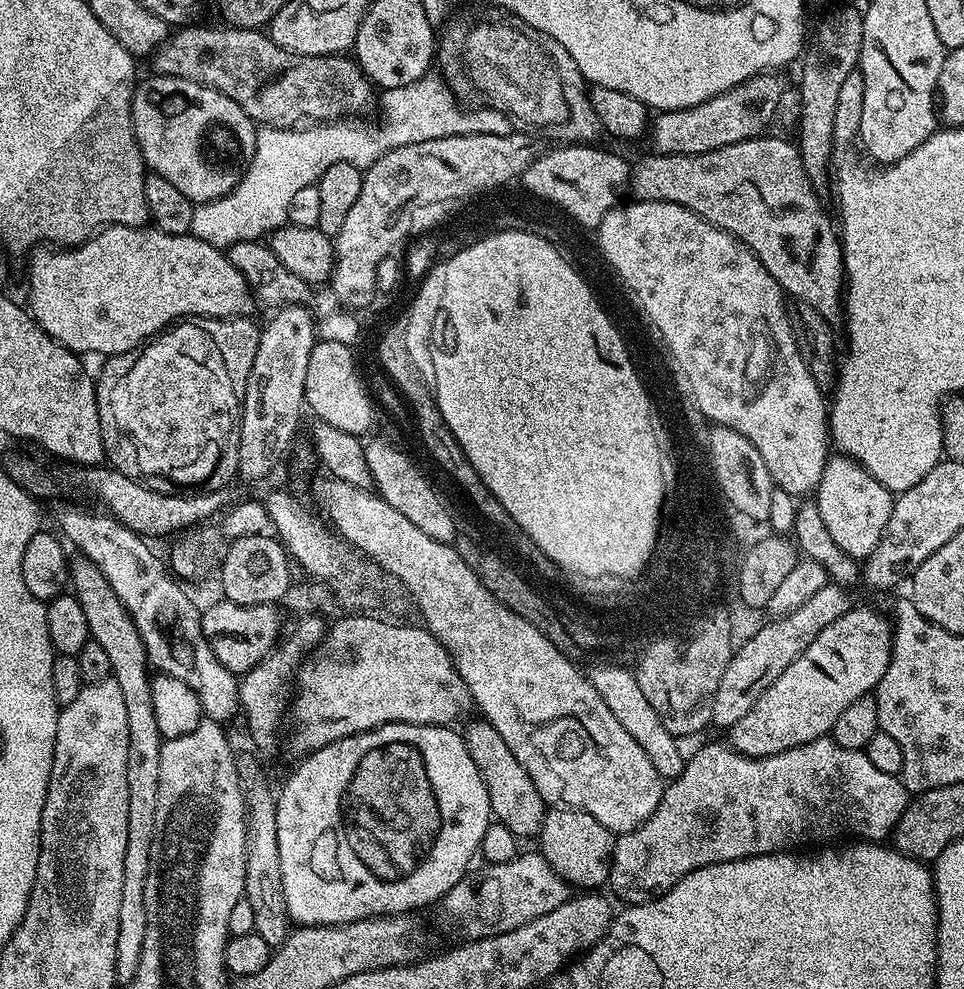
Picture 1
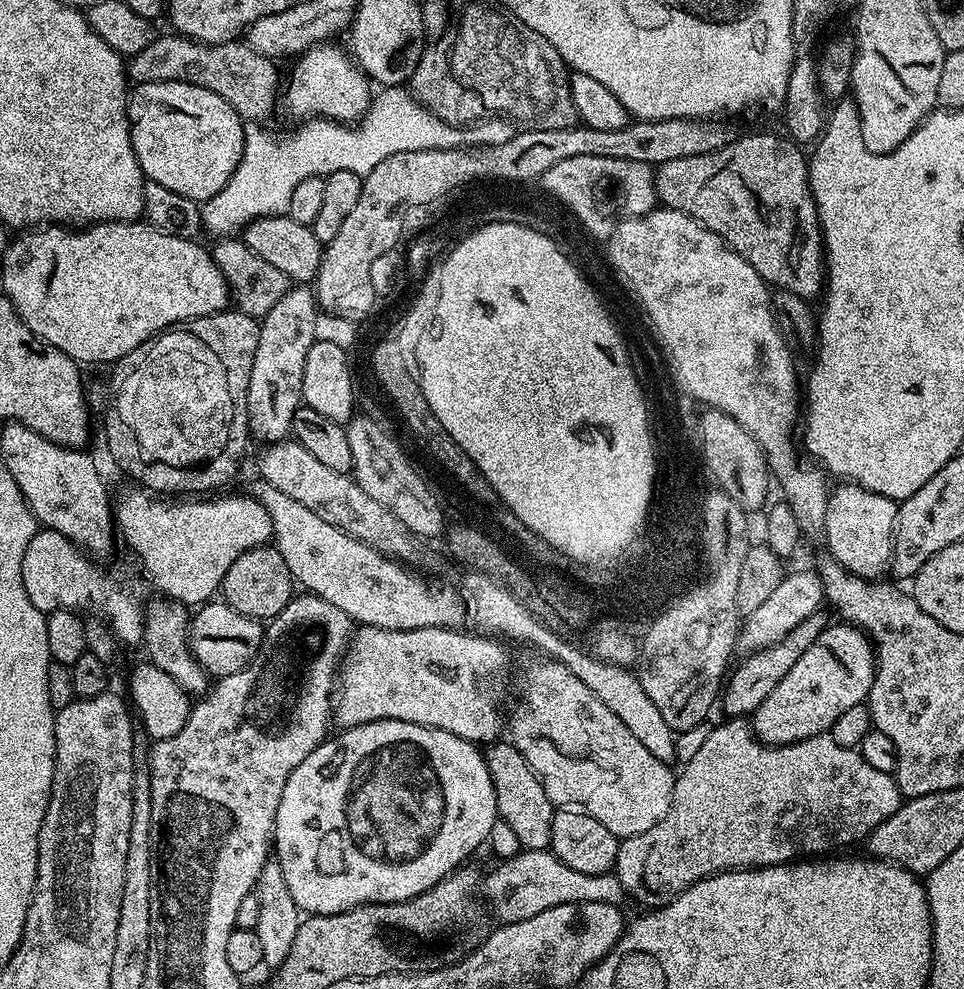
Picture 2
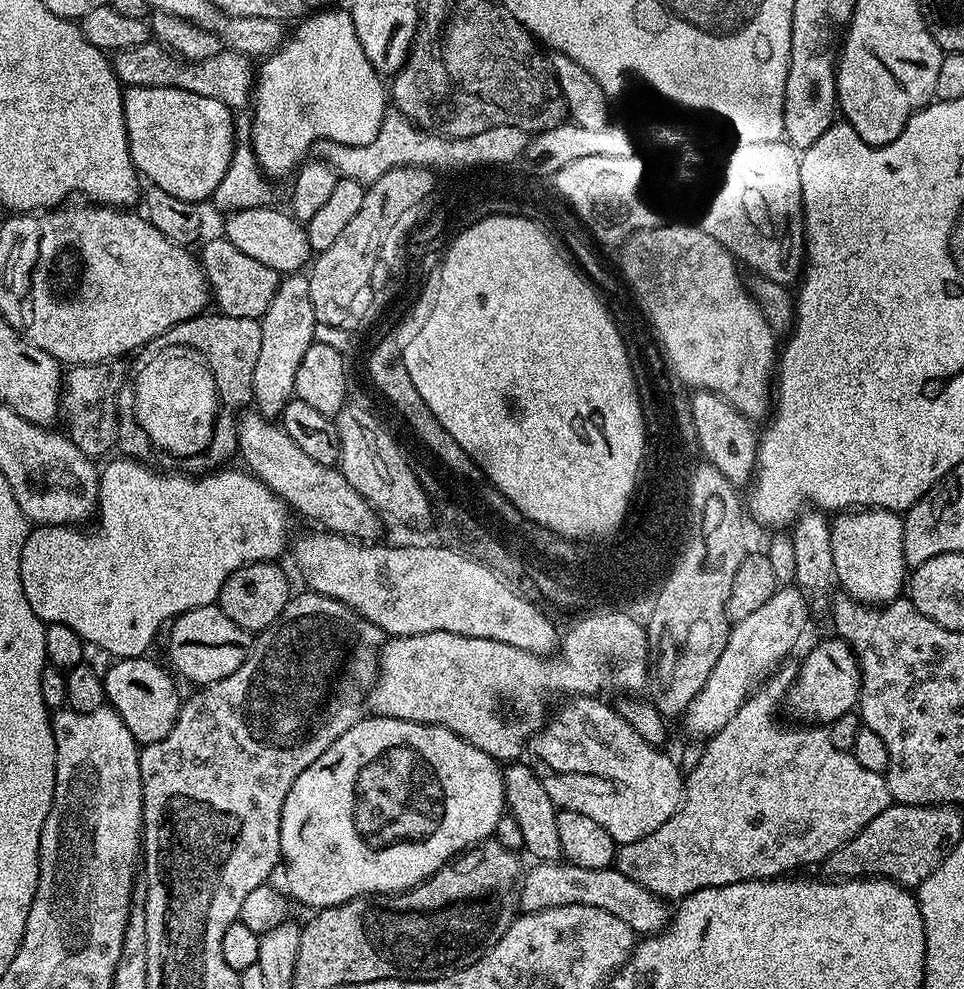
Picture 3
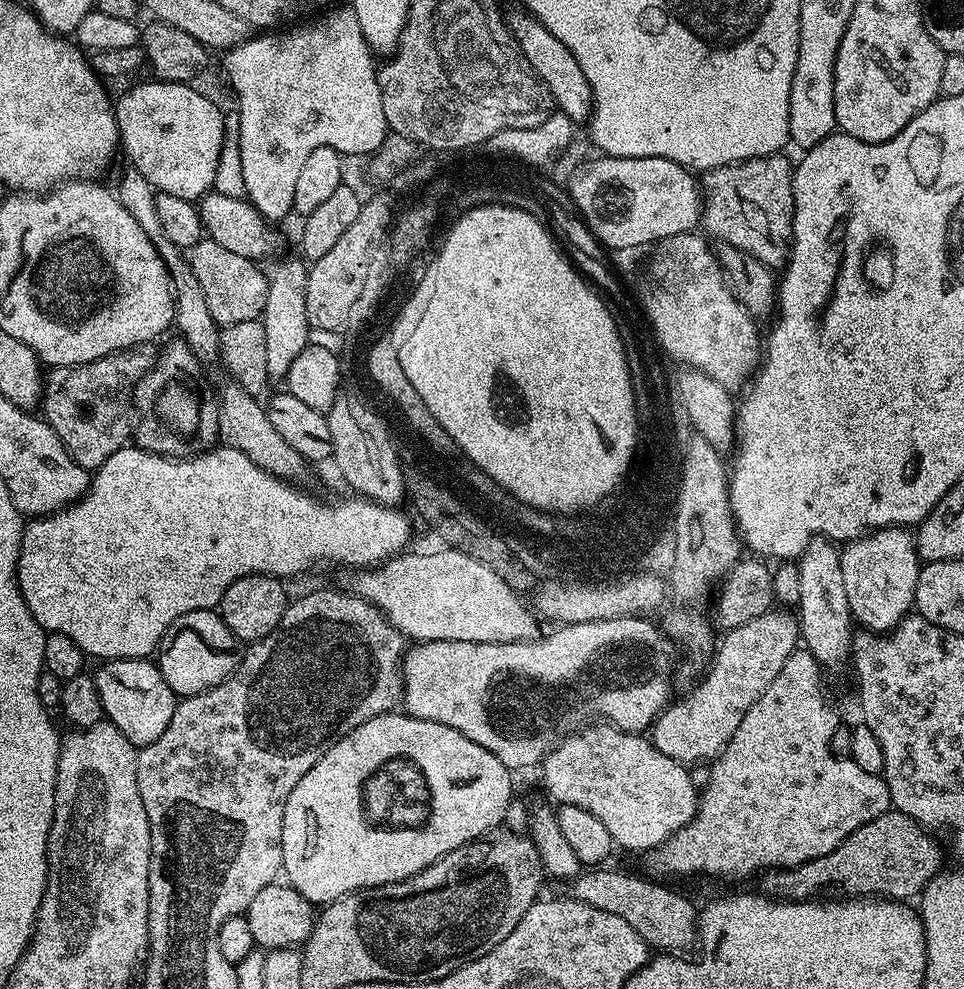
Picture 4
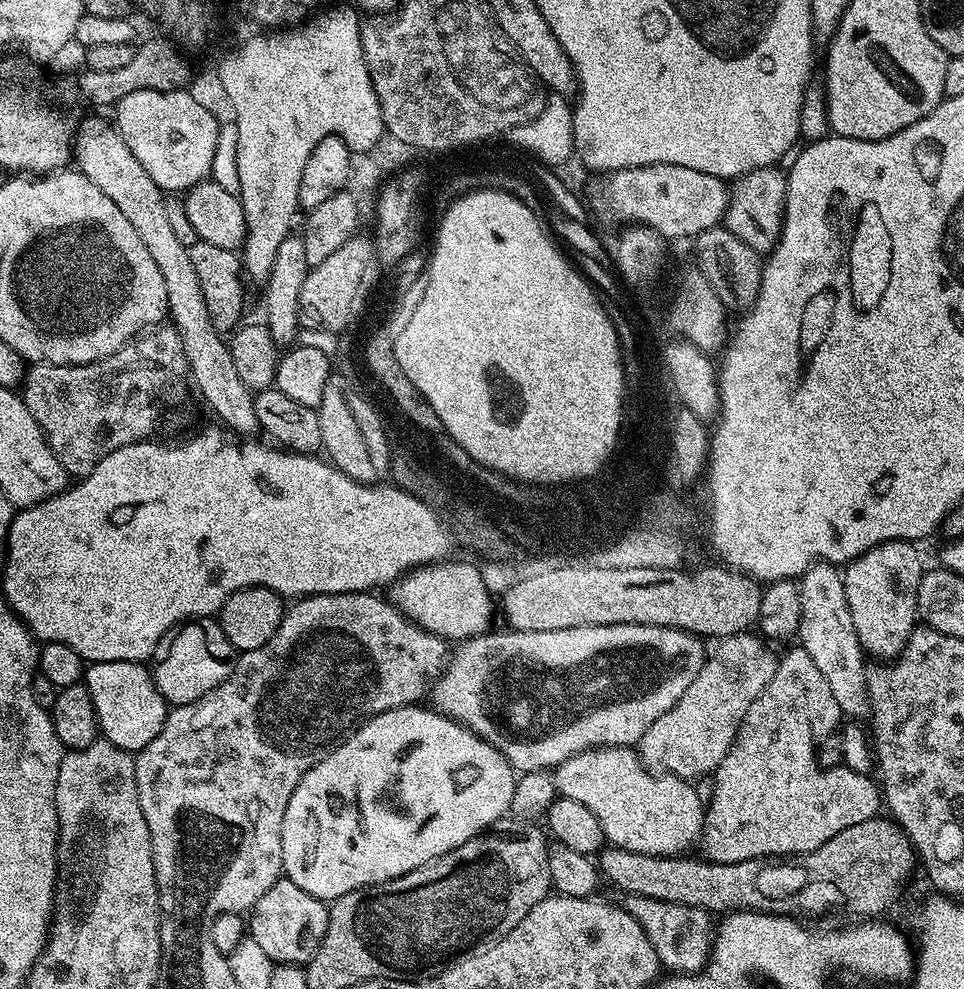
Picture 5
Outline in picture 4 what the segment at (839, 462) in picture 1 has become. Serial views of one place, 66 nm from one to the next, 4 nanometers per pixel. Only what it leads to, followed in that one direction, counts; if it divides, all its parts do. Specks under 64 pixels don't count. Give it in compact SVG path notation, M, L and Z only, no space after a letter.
M907 527L877 528L849 540L839 549L842 562L842 583L846 586L846 602L852 611L853 621L861 629L885 633L891 632L905 616L913 611L916 603L918 574L922 567L919 554L916 553L916 541Z

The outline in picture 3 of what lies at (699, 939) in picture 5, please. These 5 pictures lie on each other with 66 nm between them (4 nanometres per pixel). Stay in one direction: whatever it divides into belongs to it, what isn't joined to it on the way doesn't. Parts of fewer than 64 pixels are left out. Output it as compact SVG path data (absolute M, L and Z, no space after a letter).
M536 862L533 868L523 873L518 889L518 908L521 913L550 910L554 906L598 906L598 910L606 910L606 914L614 914L614 918L622 918L626 926L630 926L637 934L659 934L668 927L670 919L669 905L656 896L646 886L638 886L638 882L630 882L626 874L622 874L615 866L610 868L587 868L567 862Z

